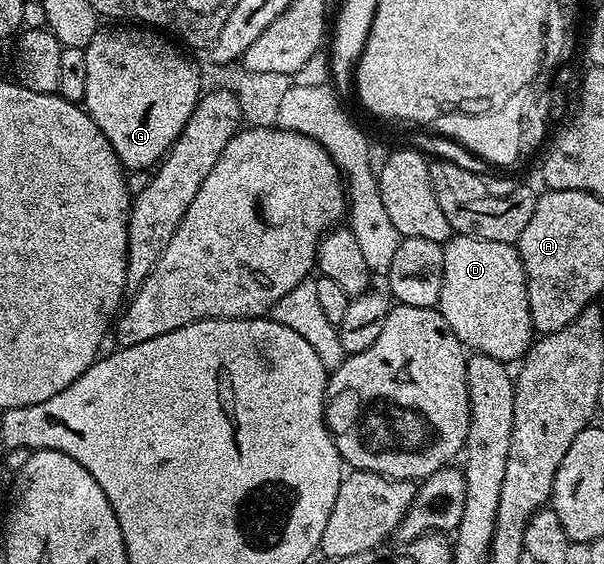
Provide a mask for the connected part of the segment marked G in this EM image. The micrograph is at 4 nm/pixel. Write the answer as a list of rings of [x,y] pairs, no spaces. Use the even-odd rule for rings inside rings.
[[[144,26],[108,27],[112,28],[101,27],[84,49],[86,94],[82,104],[90,114],[90,118],[94,118],[98,130],[106,134],[106,142],[114,146],[114,154],[125,169],[148,167],[151,169],[163,160],[173,142],[182,134],[190,114],[194,114],[194,106],[202,95],[200,72],[196,69],[195,62],[187,60],[179,52],[181,49],[159,31],[149,30]]]

